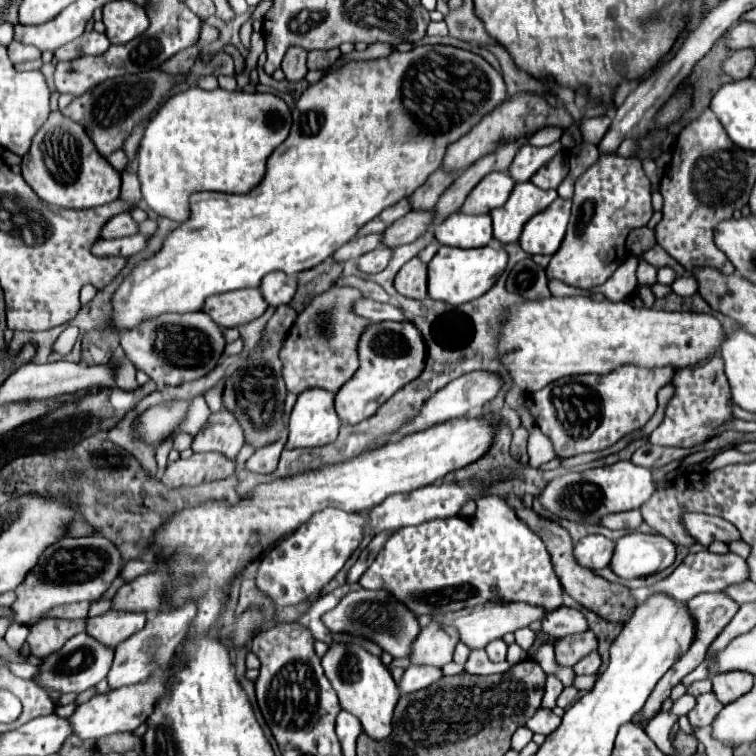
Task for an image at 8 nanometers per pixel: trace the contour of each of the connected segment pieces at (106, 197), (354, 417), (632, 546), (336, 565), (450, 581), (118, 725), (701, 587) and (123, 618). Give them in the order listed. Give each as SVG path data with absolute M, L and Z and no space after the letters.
M52 112L34 136L30 152L22 158L22 176L44 202L60 208L84 210L120 198L120 172L98 154L84 128L60 112Z
M378 322L368 326L360 338L360 368L336 394L336 412L342 424L358 424L370 418L390 396L420 376L424 364L426 344L412 322Z
M632 532L616 542L610 568L616 576L632 580L656 574L674 564L676 546L660 534Z
M336 508L316 512L308 522L304 522L304 526L262 558L256 572L256 588L278 608L298 606L300 602L310 600L338 574L350 554L358 548L364 524L366 518L362 514L348 514Z
M482 496L472 518L456 514L452 518L438 518L396 530L386 540L384 548L368 566L368 570L362 574L360 584L366 590L388 590L388 594L404 602L404 606L408 606L414 616L454 612L462 610L464 606L476 606L492 600L528 602L532 606L544 608L546 612L552 612L564 604L562 586L552 570L550 554L544 542L516 516L516 512L500 496Z
M154 674L144 684L124 686L120 690L112 690L108 694L94 696L88 702L76 706L74 714L68 718L68 724L72 726L72 734L76 734L80 740L98 740L102 736L116 734L116 732L132 732L140 724L144 724L144 720L152 714L152 708L162 694L164 694L164 682L162 682L160 674L158 676Z
M704 550L704 552L698 552L698 554L688 554L684 558L684 562L668 578L656 582L652 586L646 586L646 588L630 590L630 596L636 604L642 604L644 600L648 600L654 594L666 594L666 596L674 598L676 602L686 602L686 600L702 594L702 592L720 592L726 586L736 584L736 582L744 582L744 580L748 580L748 566L746 566L744 558L740 558L732 552L714 554L710 550Z
M108 610L102 616L88 618L86 622L86 634L96 638L100 644L114 648L136 630L142 630L146 624L146 614L142 612L118 612L118 610Z

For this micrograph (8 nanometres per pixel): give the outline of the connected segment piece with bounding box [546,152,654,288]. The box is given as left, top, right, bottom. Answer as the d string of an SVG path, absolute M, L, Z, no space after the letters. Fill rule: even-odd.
M600 154L600 158L576 180L572 216L560 250L552 256L546 274L570 286L594 288L626 260L626 236L632 228L646 226L652 218L650 180L638 158Z

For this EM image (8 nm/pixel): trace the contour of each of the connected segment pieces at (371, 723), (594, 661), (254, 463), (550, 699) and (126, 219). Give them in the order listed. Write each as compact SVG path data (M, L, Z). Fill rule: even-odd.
M332 642L322 656L322 666L326 678L330 680L340 698L340 706L362 722L362 728L368 736L376 740L386 738L392 732L392 712L400 694L390 670L380 662L380 658L372 656L360 644Z
M594 650L592 654L588 654L588 656L584 656L580 662L576 662L574 672L576 672L576 674L596 674L598 668L600 668L600 664L602 664L602 660L600 660L598 652Z
M280 436L276 442L268 444L268 446L262 446L258 448L246 462L246 468L252 470L252 472L260 472L260 474L270 474L276 470L278 466L278 458L280 458L280 452L286 444L286 436Z
M554 674L546 676L546 706L544 708L554 708L556 706L556 698L562 692L562 688L564 688L562 682Z
M120 212L116 214L114 218L110 218L104 226L102 226L102 232L100 236L102 238L122 238L122 236L132 236L136 234L138 230L138 224L132 220L132 216L128 212Z

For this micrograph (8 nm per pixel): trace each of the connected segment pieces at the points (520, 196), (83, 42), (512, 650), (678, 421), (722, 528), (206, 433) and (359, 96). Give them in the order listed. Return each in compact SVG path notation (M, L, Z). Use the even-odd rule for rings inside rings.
M532 182L516 184L508 202L490 212L494 222L494 238L502 244L516 242L522 226L558 198L556 190L540 190Z
M92 30L92 32L84 32L76 40L64 44L62 48L58 48L54 52L54 56L58 60L74 60L74 58L86 56L86 54L92 54L92 56L104 54L108 48L110 48L108 36L106 34L98 34L96 30Z
M514 642L514 644L510 644L508 646L508 656L506 656L506 660L508 662L512 662L512 664L518 664L518 662L522 662L522 660L526 660L528 658L528 654Z
M720 356L712 358L706 366L698 368L680 368L676 370L672 384L676 386L676 394L664 412L662 424L652 432L650 442L656 446L696 446L706 442L712 436L712 430L728 420L732 420L730 412L730 388L724 376L724 362Z
M688 512L688 514L682 514L682 526L696 542L700 542L704 546L708 546L714 540L728 542L728 540L740 538L740 532L730 522L726 522L724 518L718 518L718 516Z
M218 410L210 414L206 426L194 436L192 450L194 452L222 452L234 458L244 444L244 430L240 430L240 422L236 422L230 410Z
M424 44L424 46L416 46L410 52L394 52L390 58L378 58L378 60L368 60L368 62L352 62L352 64L346 64L344 68L324 76L320 82L312 84L298 98L298 102L292 110L290 134L268 158L266 174L264 174L262 182L246 194L222 194L222 192L196 192L196 194L192 194L190 196L190 218L186 222L182 222L178 228L174 228L172 232L168 232L168 236L162 242L162 248L154 256L150 256L146 260L140 260L134 266L134 270L130 272L130 276L124 278L120 288L112 294L112 298L110 298L112 312L110 312L110 318L104 322L104 328L112 328L118 334L122 334L122 332L138 328L148 318L158 318L160 314L198 312L198 310L202 310L206 298L210 298L214 294L224 294L224 292L230 292L230 290L240 290L240 288L258 288L262 278L268 272L282 270L286 274L298 274L302 270L310 270L310 268L318 266L320 262L330 258L336 248L340 248L348 240L352 240L358 234L358 230L364 224L368 224L370 220L374 220L384 208L396 204L406 194L410 196L418 186L422 186L426 182L426 178L442 166L446 146L456 142L458 138L462 138L474 124L480 122L480 118L484 118L484 114L492 112L506 98L508 98L508 94L506 94L502 76L482 56L478 56L474 52L468 52L468 50L454 48L454 46Z

